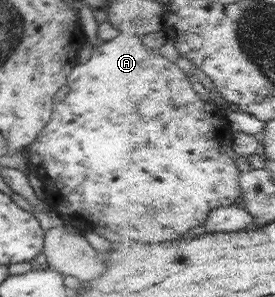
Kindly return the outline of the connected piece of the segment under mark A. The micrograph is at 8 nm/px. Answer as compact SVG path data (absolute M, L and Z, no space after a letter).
M124 30L113 40L94 47L87 62L75 64L68 74L66 86L70 87L69 94L63 101L54 104L53 115L45 129L27 147L29 150L27 163L43 182L46 192L44 201L50 210L62 216L66 223L75 225L81 233L89 231L97 234L104 245L111 242L115 244L141 241L159 243L167 240L176 242L189 230L205 226L213 210L236 204L243 197L241 184L243 172L237 166L239 156L235 152L235 131L227 118L227 109L212 103L193 77L186 73L178 62L163 56L159 52L157 40L148 38L140 31Z

